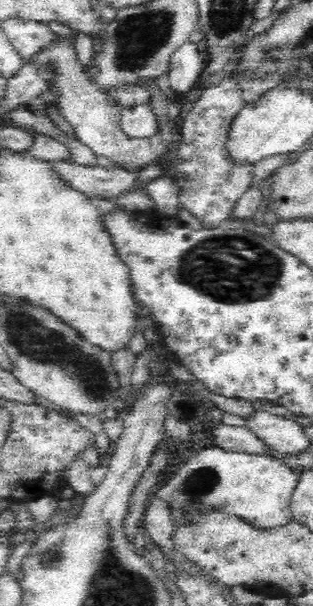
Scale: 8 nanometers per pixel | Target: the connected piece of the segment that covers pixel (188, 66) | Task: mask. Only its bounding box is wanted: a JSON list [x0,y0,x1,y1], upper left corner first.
[168,41,208,93]

